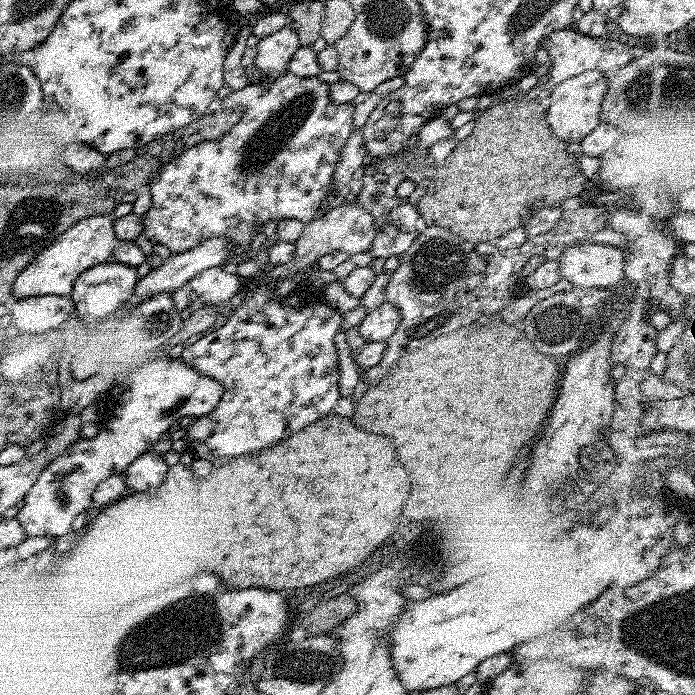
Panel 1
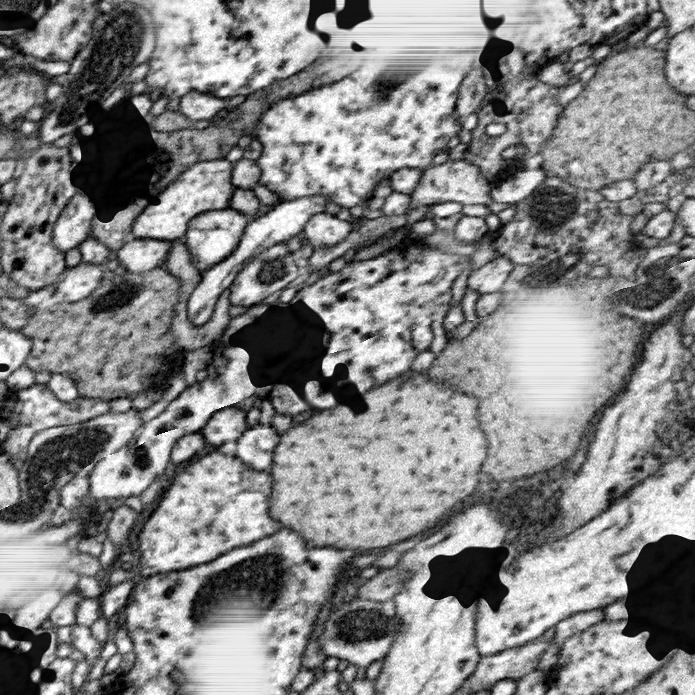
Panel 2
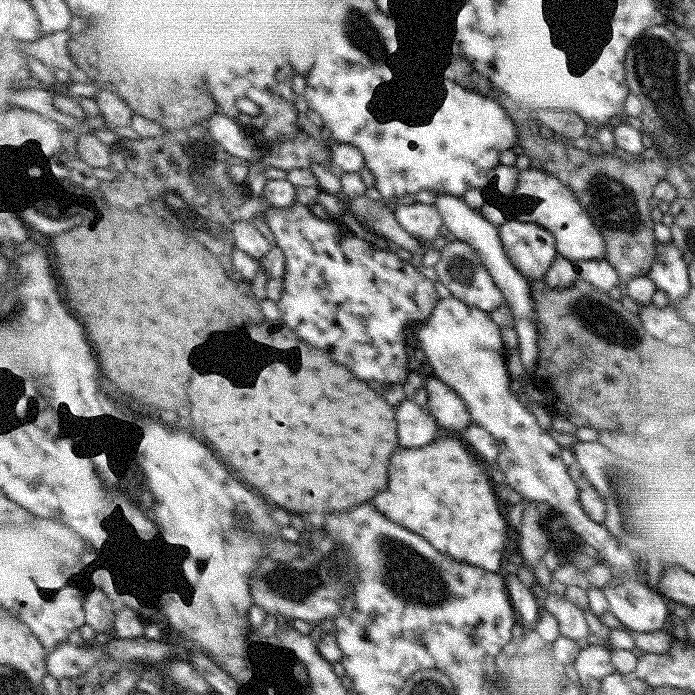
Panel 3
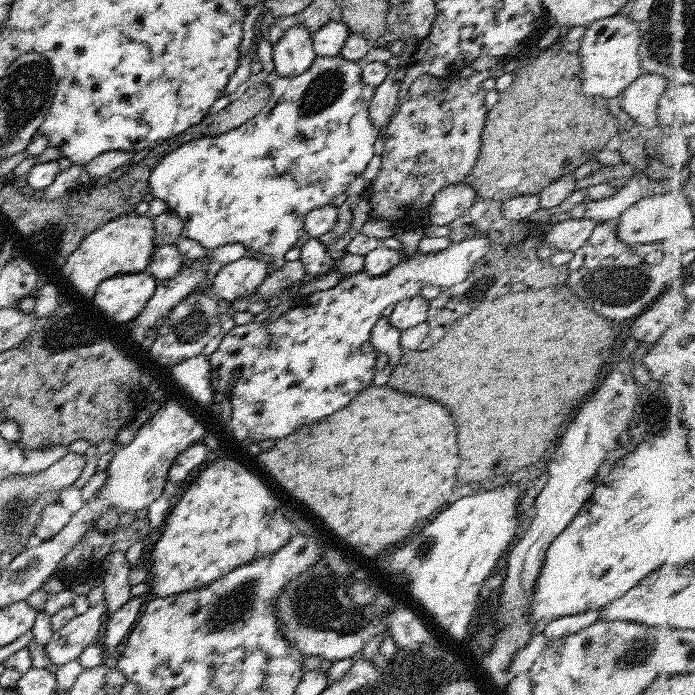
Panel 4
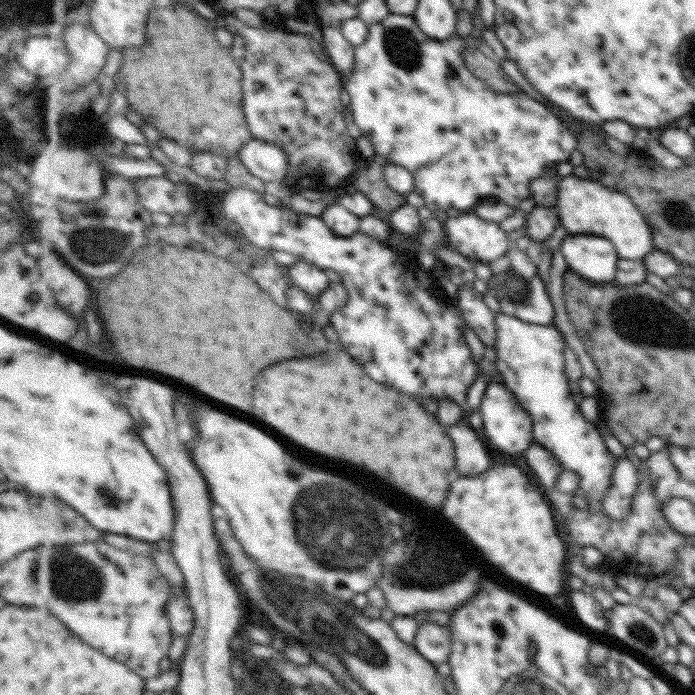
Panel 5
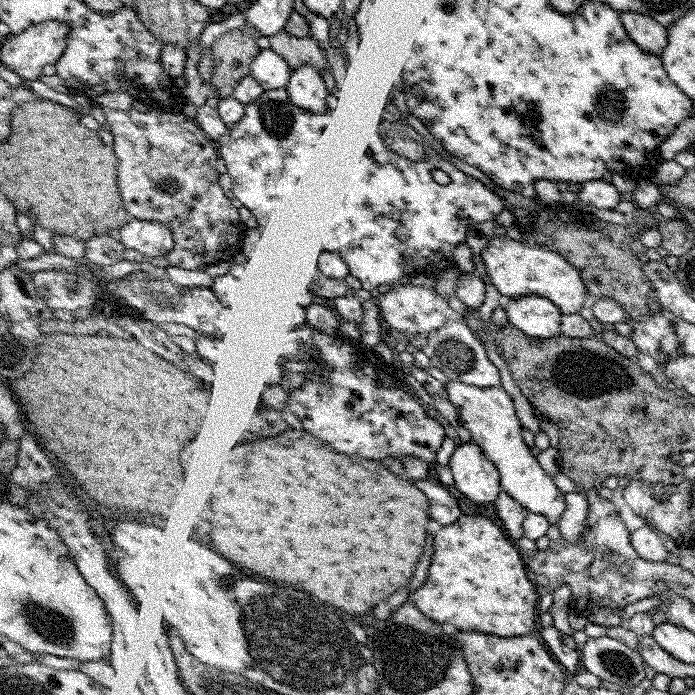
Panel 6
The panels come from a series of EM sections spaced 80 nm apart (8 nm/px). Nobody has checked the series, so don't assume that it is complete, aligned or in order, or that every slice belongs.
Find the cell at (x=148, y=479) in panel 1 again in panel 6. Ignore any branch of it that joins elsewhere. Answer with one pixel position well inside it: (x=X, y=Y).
(x=475, y=474)

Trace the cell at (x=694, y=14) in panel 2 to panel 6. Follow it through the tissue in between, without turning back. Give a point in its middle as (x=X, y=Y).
(x=27, y=53)

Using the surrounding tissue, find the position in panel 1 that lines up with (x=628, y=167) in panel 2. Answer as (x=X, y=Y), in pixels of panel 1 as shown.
(x=515, y=216)

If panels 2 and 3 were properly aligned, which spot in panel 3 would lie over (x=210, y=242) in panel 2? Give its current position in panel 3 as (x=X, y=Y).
(x=531, y=254)

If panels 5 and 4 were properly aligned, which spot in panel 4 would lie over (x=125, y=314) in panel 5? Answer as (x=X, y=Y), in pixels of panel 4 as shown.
(x=591, y=352)

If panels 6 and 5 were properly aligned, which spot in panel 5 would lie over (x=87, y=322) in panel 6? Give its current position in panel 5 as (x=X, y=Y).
(x=181, y=231)

